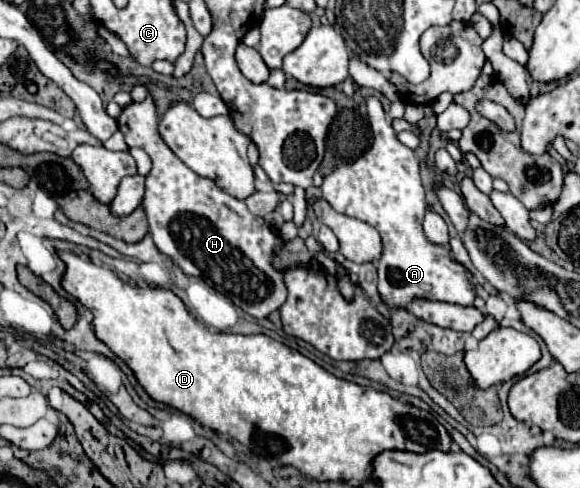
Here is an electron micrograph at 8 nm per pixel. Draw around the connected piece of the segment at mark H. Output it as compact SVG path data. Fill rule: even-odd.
M152 95L142 103L126 105L118 117L118 129L124 133L126 143L144 149L152 159L140 205L146 211L156 247L172 257L186 275L200 277L216 291L222 291L222 295L228 295L248 315L256 319L268 317L286 301L284 271L276 271L272 265L274 251L282 245L282 239L262 219L254 217L244 201L228 195L212 179L200 177L186 167L158 135L158 121Z

